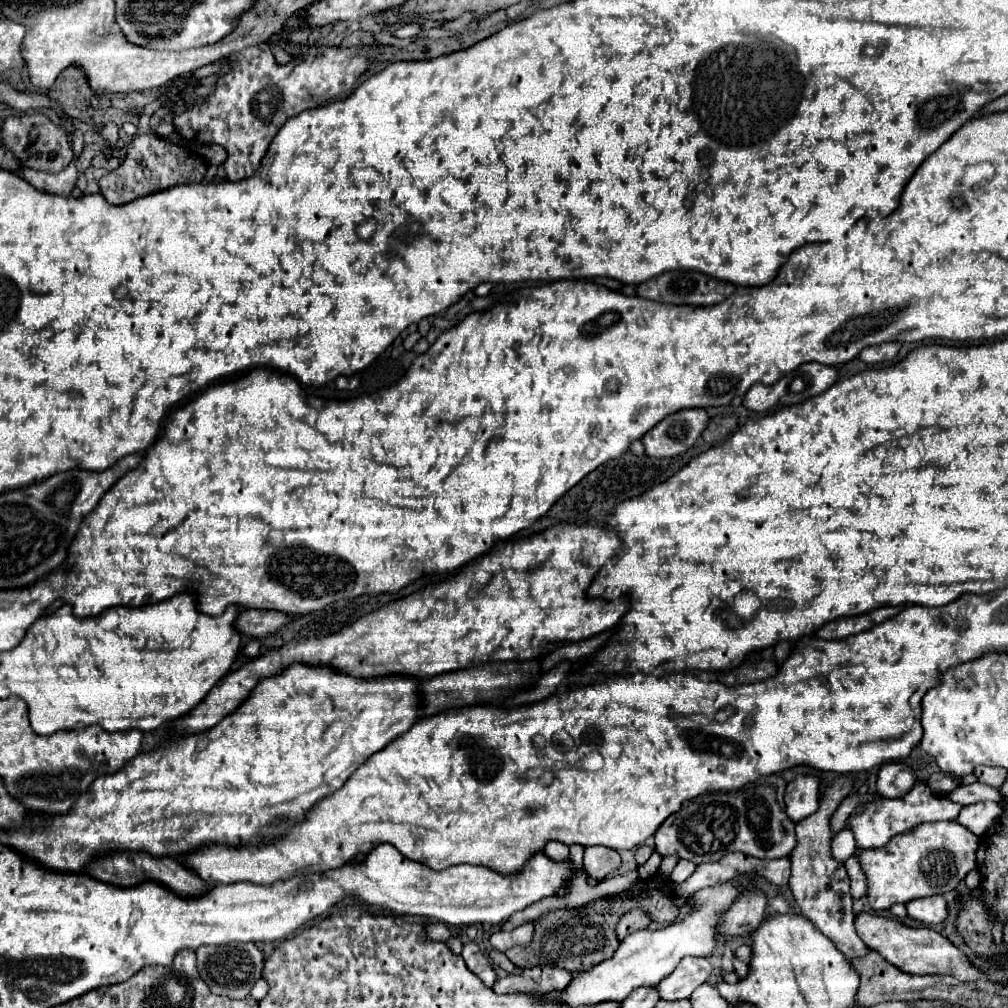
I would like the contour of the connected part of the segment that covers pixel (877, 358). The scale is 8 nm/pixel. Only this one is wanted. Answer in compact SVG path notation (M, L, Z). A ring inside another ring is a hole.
M888 341L884 345L874 345L868 347L860 353L860 359L868 365L878 365L878 363L888 363L896 357L896 353L900 351L900 343L898 341Z

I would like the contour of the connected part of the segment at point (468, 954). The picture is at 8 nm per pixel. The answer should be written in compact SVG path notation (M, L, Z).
M474 941L464 945L462 957L464 957L468 969L470 969L474 975L478 975L478 977L484 981L484 985L488 985L488 987L494 985L496 975L494 975L494 971L492 971L492 963L490 963L490 959L480 951L480 947L478 947Z

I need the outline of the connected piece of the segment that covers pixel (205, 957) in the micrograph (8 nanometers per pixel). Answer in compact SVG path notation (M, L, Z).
M232 943L232 945L206 945L204 949L196 951L198 955L198 971L206 985L216 995L224 995L230 999L244 999L248 997L252 985L260 979L260 969L264 957L254 943Z

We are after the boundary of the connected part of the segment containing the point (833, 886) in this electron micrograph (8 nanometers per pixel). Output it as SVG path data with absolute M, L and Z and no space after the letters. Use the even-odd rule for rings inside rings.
M838 777L820 799L820 809L806 817L804 821L796 823L798 843L790 853L792 861L792 875L790 875L790 889L800 907L800 913L812 921L834 945L842 951L848 959L862 957L866 953L866 945L860 941L854 929L854 913L852 913L852 893L850 893L850 877L842 861L834 859L830 853L830 815L836 811L840 801L850 793L852 781L846 777Z

